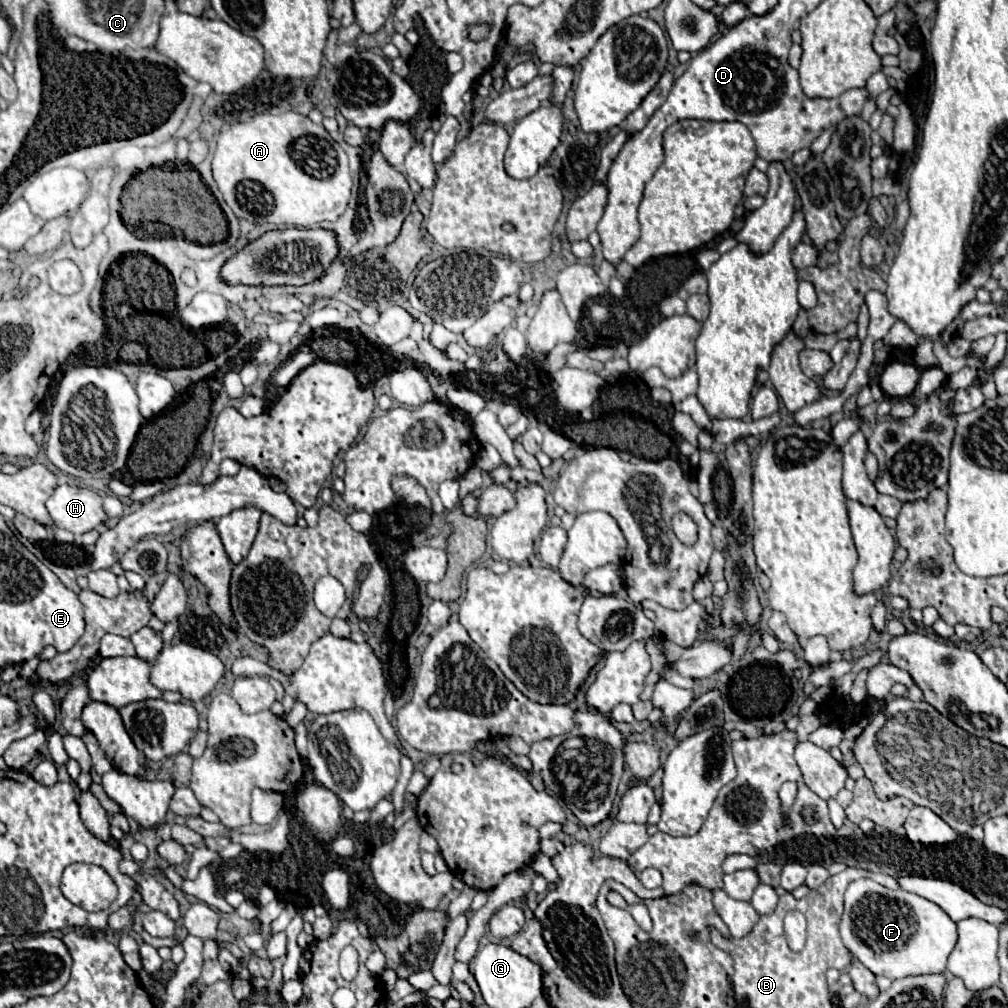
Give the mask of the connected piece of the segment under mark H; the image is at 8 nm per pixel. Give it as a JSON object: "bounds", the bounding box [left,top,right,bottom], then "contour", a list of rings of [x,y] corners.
{"bounds":[46,484,108,534],"contour":[[[60,484],[46,500],[46,508],[52,522],[72,534],[84,534],[108,520],[102,510],[102,496],[92,488]]]}

